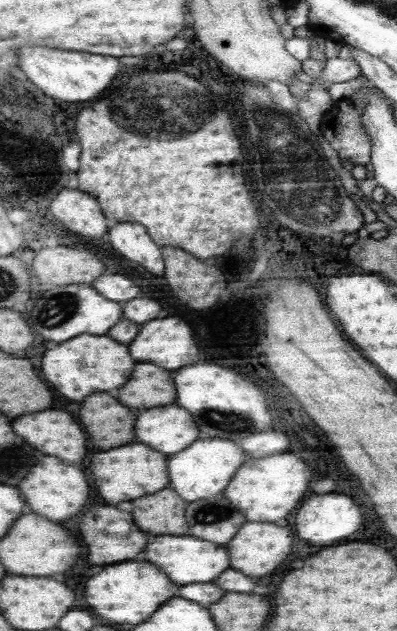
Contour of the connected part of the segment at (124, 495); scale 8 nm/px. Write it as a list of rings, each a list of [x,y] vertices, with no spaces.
[[[133,443],[125,447],[115,447],[111,451],[99,451],[91,457],[89,473],[93,485],[109,505],[117,505],[121,501],[133,501],[143,495],[153,495],[169,485],[167,473],[167,455],[155,451],[145,443]]]

